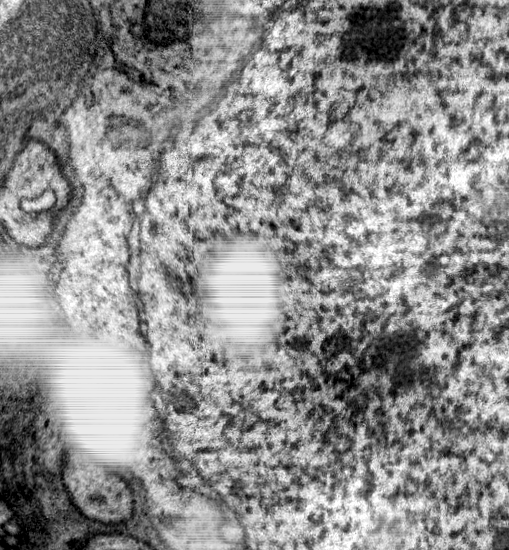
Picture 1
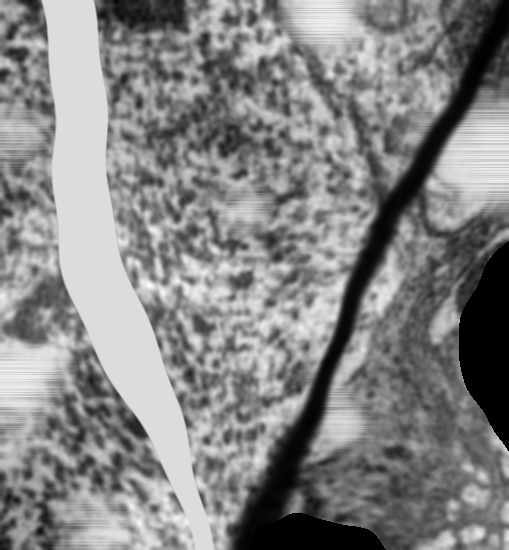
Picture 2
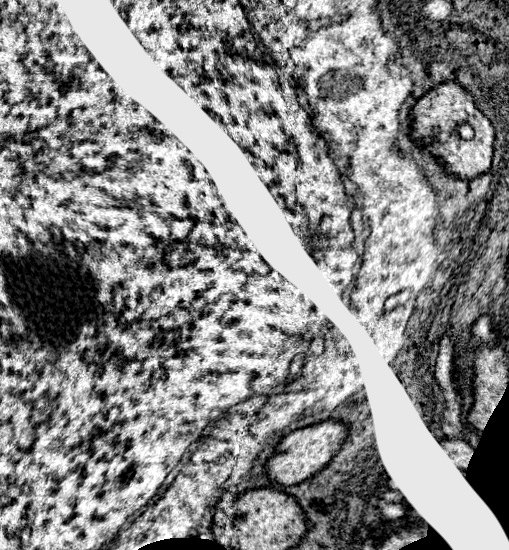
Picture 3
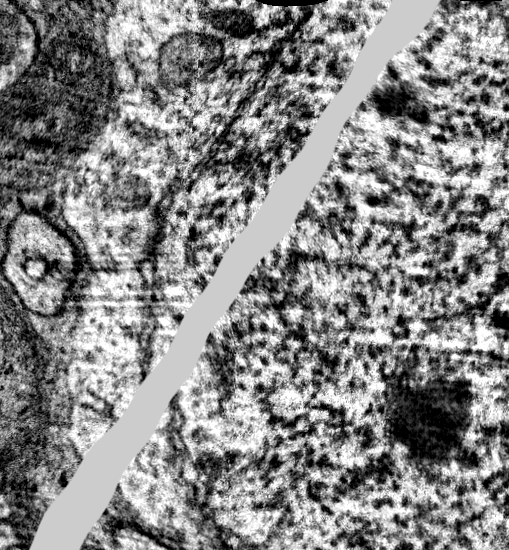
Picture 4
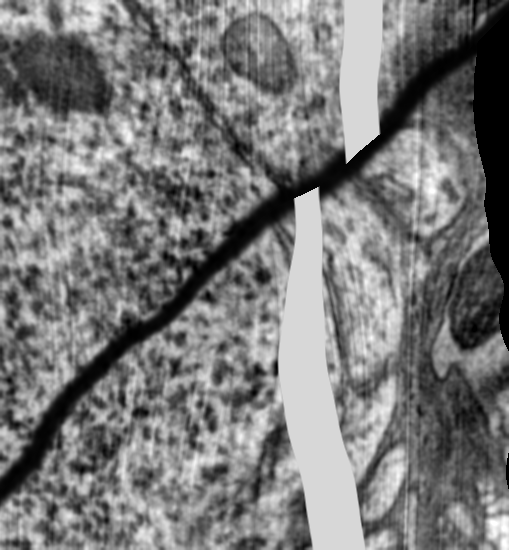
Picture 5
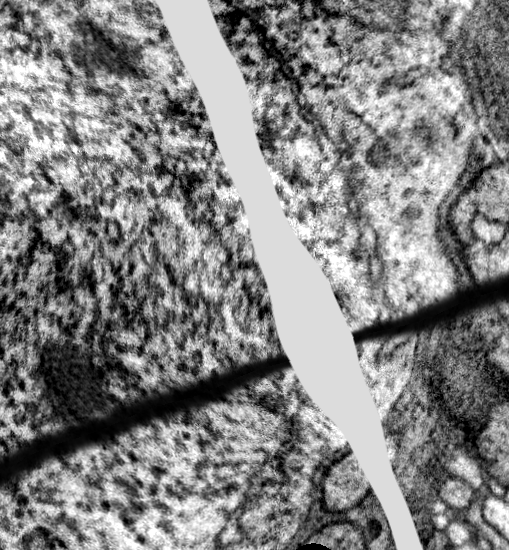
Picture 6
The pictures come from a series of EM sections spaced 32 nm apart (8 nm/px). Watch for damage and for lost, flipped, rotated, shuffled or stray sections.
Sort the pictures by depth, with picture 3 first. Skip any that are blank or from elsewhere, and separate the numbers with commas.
3, 4, 6, 1, 2, 5

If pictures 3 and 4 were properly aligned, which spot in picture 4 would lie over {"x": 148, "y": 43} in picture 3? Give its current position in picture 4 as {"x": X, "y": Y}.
{"x": 362, "y": 169}

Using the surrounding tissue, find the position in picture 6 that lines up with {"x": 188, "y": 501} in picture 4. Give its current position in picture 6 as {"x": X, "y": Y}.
{"x": 299, "y": 426}

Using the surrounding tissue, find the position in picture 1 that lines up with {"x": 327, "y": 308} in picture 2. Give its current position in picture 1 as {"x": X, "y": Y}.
{"x": 173, "y": 328}

